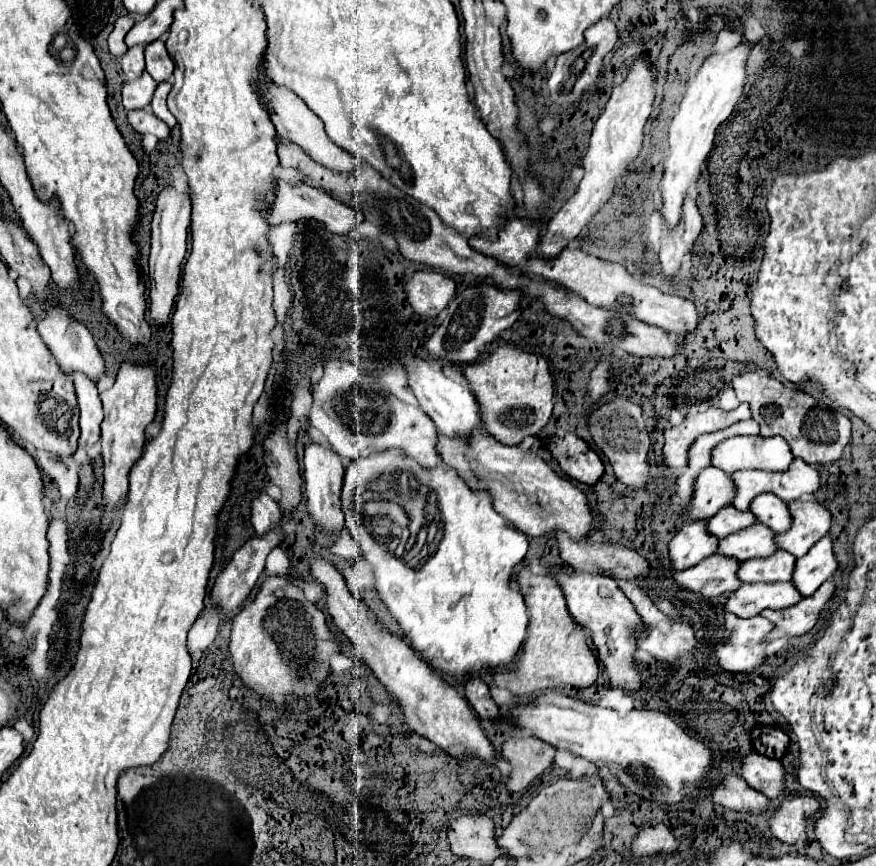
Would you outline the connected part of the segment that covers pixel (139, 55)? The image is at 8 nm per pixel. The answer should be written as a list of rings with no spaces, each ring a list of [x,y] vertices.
[[[135,46],[135,48],[129,48],[125,52],[125,56],[121,58],[121,66],[127,74],[135,74],[135,76],[141,76],[141,72],[145,70],[145,58],[143,58],[143,46]]]

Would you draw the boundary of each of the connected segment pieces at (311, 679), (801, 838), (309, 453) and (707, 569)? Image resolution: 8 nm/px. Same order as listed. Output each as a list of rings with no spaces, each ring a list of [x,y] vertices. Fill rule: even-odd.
[[[281,576],[265,578],[265,582],[263,582],[259,594],[253,598],[253,602],[249,606],[245,606],[241,614],[235,616],[231,644],[229,644],[233,668],[241,676],[241,680],[249,688],[259,692],[261,696],[279,704],[281,708],[285,708],[285,700],[289,694],[297,694],[299,698],[309,698],[309,696],[319,694],[317,686],[321,682],[325,682],[325,678],[329,676],[329,656],[339,652],[339,644],[327,628],[325,614],[315,604],[307,602],[301,596],[301,590],[297,590],[293,584],[289,586],[291,590],[287,594],[287,582],[291,582],[291,580],[281,578]],[[281,582],[285,586],[285,590],[283,590],[285,594],[283,594],[283,598],[277,598],[277,588],[281,588]]]
[[[795,796],[793,800],[783,800],[769,818],[769,828],[773,836],[785,844],[807,844],[805,820],[815,812],[819,812],[819,802],[813,796]]]
[[[307,444],[303,466],[309,512],[327,536],[339,534],[345,524],[363,556],[375,566],[377,588],[389,612],[401,630],[411,632],[413,648],[425,652],[425,658],[435,670],[443,676],[463,680],[483,668],[483,664],[487,668],[511,664],[521,648],[529,622],[523,596],[511,584],[511,570],[527,552],[527,536],[511,528],[493,510],[489,490],[471,490],[455,468],[447,464],[425,468],[399,450],[375,452],[367,458],[351,460],[345,468],[341,456],[331,448]]]
[[[707,556],[697,566],[675,572],[673,580],[679,588],[701,594],[703,598],[719,598],[739,588],[739,562],[725,556]]]

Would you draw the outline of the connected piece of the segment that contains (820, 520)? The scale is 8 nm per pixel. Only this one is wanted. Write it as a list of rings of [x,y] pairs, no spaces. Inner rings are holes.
[[[817,500],[809,502],[787,502],[791,512],[791,528],[783,534],[775,534],[775,544],[779,550],[787,550],[795,558],[807,554],[807,550],[823,538],[831,528],[831,514]]]

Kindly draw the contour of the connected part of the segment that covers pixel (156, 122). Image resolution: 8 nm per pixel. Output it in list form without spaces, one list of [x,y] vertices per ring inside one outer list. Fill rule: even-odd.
[[[131,110],[127,114],[127,122],[139,132],[139,134],[153,134],[159,140],[169,138],[169,126],[163,124],[151,110]]]

